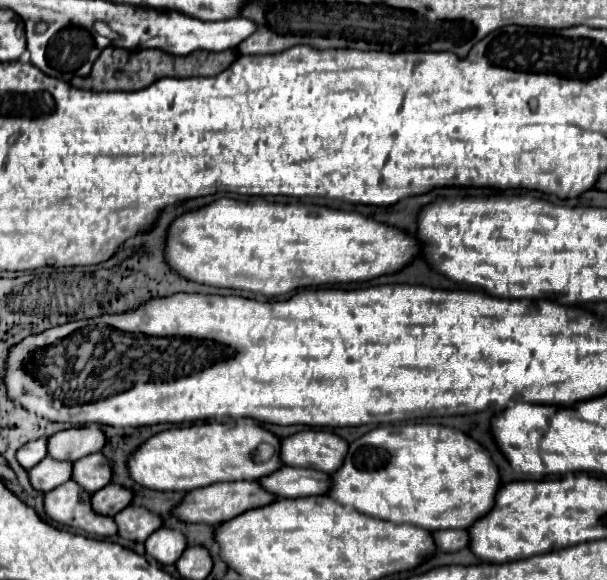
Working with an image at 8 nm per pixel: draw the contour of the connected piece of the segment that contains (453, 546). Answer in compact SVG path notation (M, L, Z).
M436 530L432 532L434 544L442 552L456 552L468 546L466 530Z

